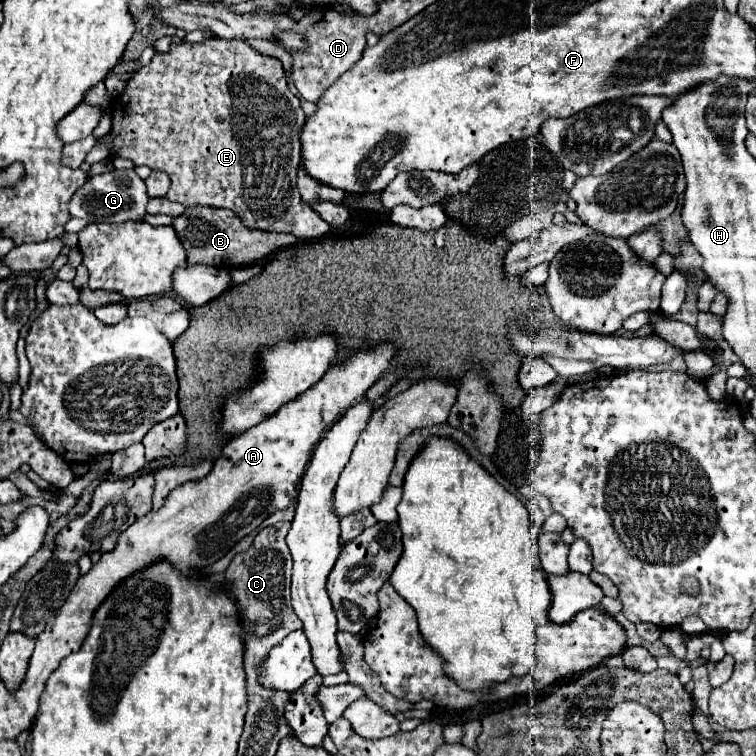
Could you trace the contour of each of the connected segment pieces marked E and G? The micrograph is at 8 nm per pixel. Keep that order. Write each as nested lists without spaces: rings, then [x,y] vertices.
[[[212,37],[204,43],[186,43],[184,41],[180,45],[172,45],[172,49],[168,53],[156,53],[154,59],[146,67],[136,71],[136,75],[132,77],[130,93],[120,93],[120,97],[116,99],[116,103],[112,107],[112,129],[104,137],[96,139],[96,143],[106,145],[110,149],[110,159],[114,159],[114,157],[130,159],[130,161],[134,161],[134,165],[148,165],[150,169],[166,171],[172,179],[172,195],[168,195],[168,199],[172,199],[176,203],[182,203],[186,207],[192,207],[192,205],[224,207],[224,209],[234,211],[242,219],[242,223],[252,229],[292,233],[294,237],[298,237],[302,241],[310,241],[310,239],[324,237],[330,231],[330,225],[324,223],[324,219],[320,219],[320,215],[316,211],[312,211],[312,207],[308,207],[308,203],[304,203],[300,199],[300,193],[296,187],[296,171],[300,165],[300,131],[302,131],[304,123],[306,123],[306,115],[300,107],[298,97],[288,89],[282,63],[276,57],[256,51],[246,41],[224,41],[224,39]]]
[[[114,169],[96,177],[90,177],[84,187],[76,189],[76,195],[72,195],[68,203],[68,211],[72,217],[86,219],[88,223],[124,223],[128,219],[142,219],[146,213],[146,185],[144,181],[134,173],[126,169]]]

